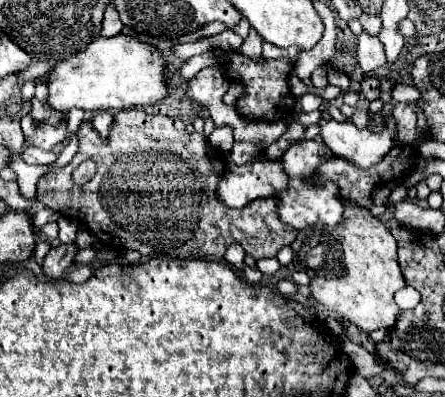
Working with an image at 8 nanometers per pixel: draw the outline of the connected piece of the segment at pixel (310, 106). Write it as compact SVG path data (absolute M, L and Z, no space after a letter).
M311 92L305 93L299 97L302 110L304 112L311 112L320 108L323 103L323 99Z

